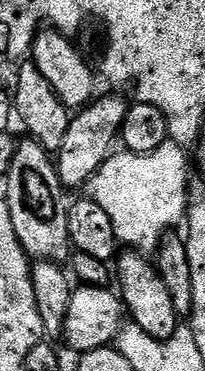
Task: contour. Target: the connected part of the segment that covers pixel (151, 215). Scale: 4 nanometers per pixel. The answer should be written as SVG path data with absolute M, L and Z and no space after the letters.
M168 139L165 143L161 143L161 147L157 147L157 151L118 153L108 157L107 162L91 176L91 180L85 186L86 196L96 201L107 212L109 219L113 219L113 227L120 246L144 255L154 254L159 248L159 240L175 227L178 221L180 224L185 213L185 202L188 197L187 177L183 172L187 169L188 150L178 145L176 141Z

